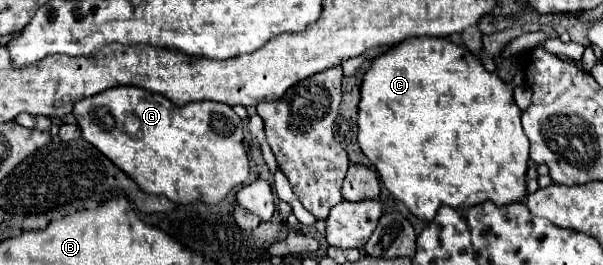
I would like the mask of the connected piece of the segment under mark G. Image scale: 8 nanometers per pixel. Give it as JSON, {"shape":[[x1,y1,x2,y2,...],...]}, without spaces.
{"shape":[[114,87,114,89,108,89,104,93,98,93,98,95,92,95,88,99,82,99,74,105,74,117,80,125,80,131,82,131,82,137,96,145,96,149,100,149,120,171,124,171,130,179,136,181,136,185,146,191,146,193,154,193,154,195,166,195,170,201,174,203,192,203,192,201,202,201,202,203,208,203,208,205,216,205,220,203,236,185,242,185,246,179,248,179,248,155,246,155,246,149,244,149,244,135,242,135,242,119,232,111,232,107,224,105,224,103,212,103,212,101,192,101,188,105,182,105,182,107,172,107,172,103,168,99,164,99,162,95,154,95,150,91,144,91,140,87]]}

